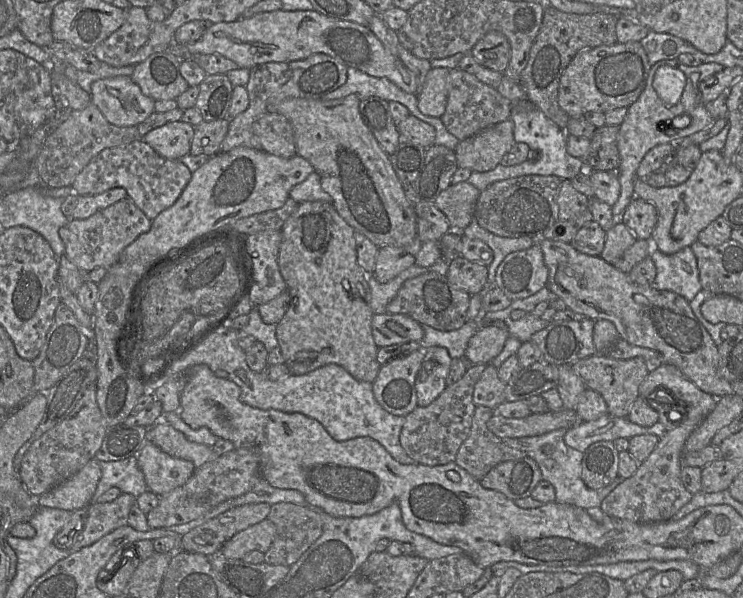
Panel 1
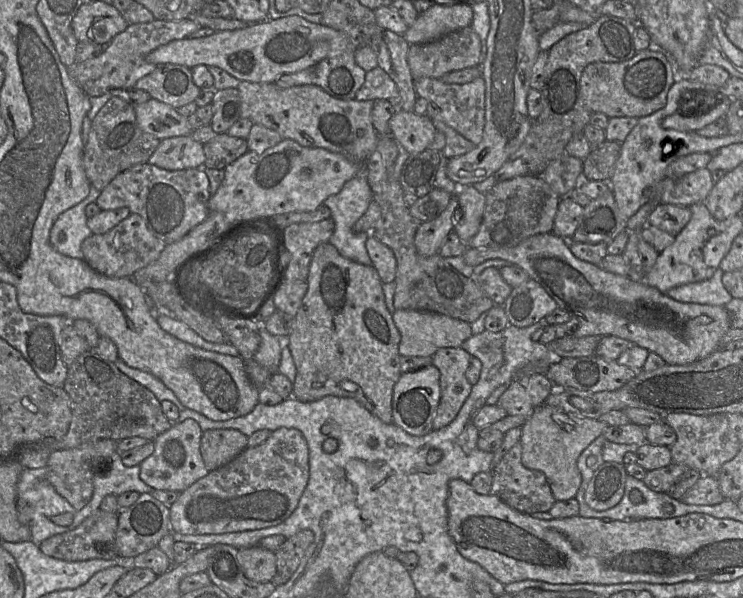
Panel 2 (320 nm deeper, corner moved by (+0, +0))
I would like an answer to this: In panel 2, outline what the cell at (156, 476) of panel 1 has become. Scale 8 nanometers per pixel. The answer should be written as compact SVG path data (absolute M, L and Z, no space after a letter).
M188 418L160 434L154 442L153 453L140 463L140 479L153 489L180 493L208 474L200 453L202 430L199 424Z

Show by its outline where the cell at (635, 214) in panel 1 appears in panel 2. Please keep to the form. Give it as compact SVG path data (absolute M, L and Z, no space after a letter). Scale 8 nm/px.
M660 203L650 213L647 225L676 236L688 224L691 216L689 207Z

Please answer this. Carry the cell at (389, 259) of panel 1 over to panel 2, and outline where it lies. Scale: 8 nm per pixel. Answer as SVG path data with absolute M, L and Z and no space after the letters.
M453 196L447 208L437 218L420 224L414 237L414 243L420 255L438 254L444 239L454 230L458 210L457 197Z

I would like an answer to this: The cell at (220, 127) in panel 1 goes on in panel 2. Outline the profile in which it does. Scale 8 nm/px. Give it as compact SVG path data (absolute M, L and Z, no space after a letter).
M227 133L217 134L212 140L203 144L203 150L204 165L210 169L224 169L249 151L246 139L232 137Z

